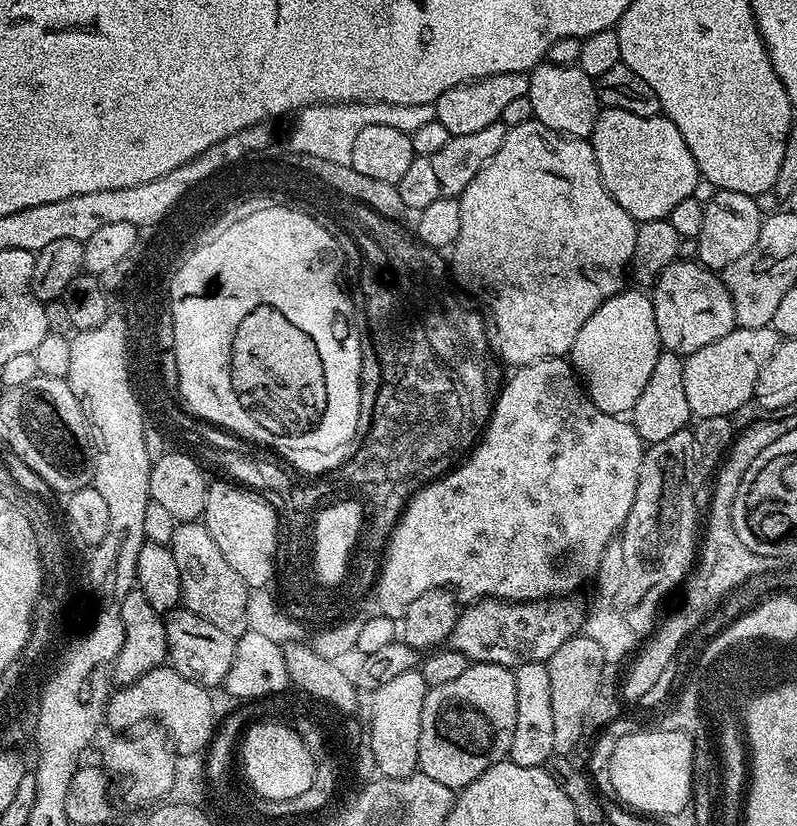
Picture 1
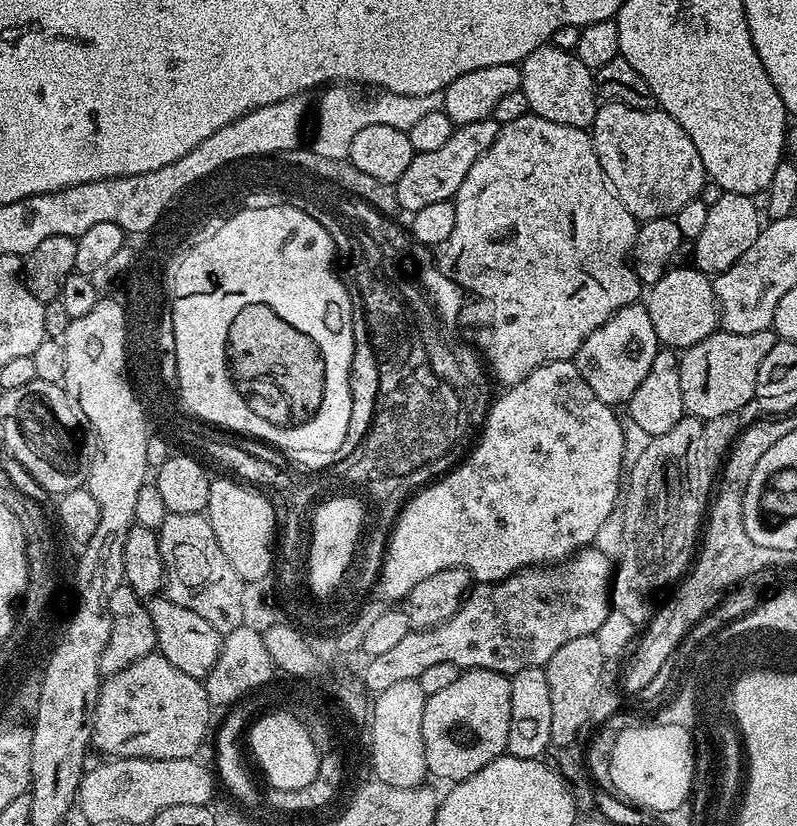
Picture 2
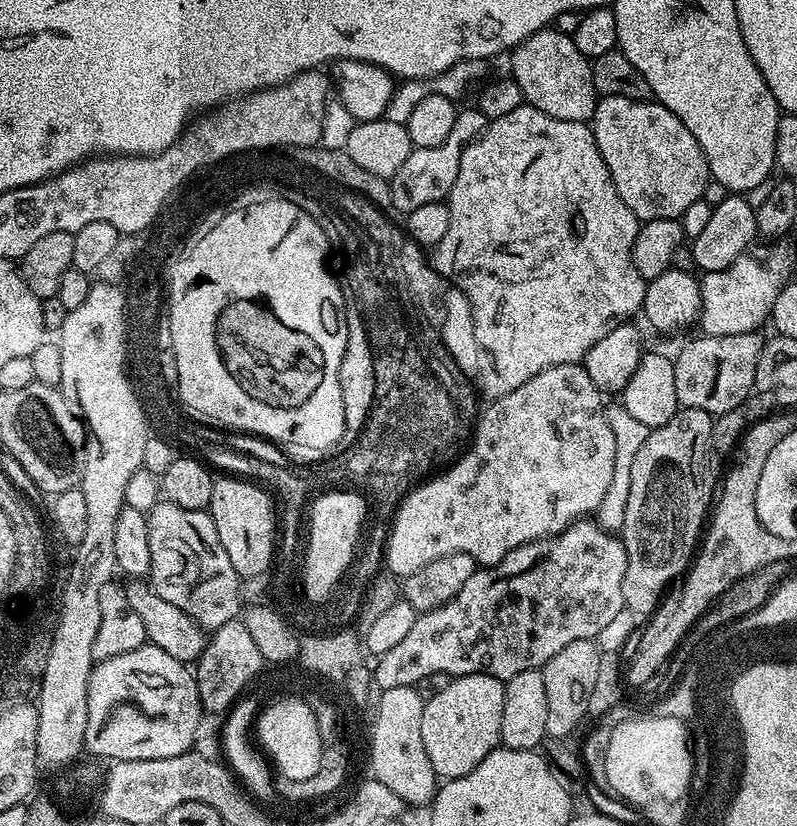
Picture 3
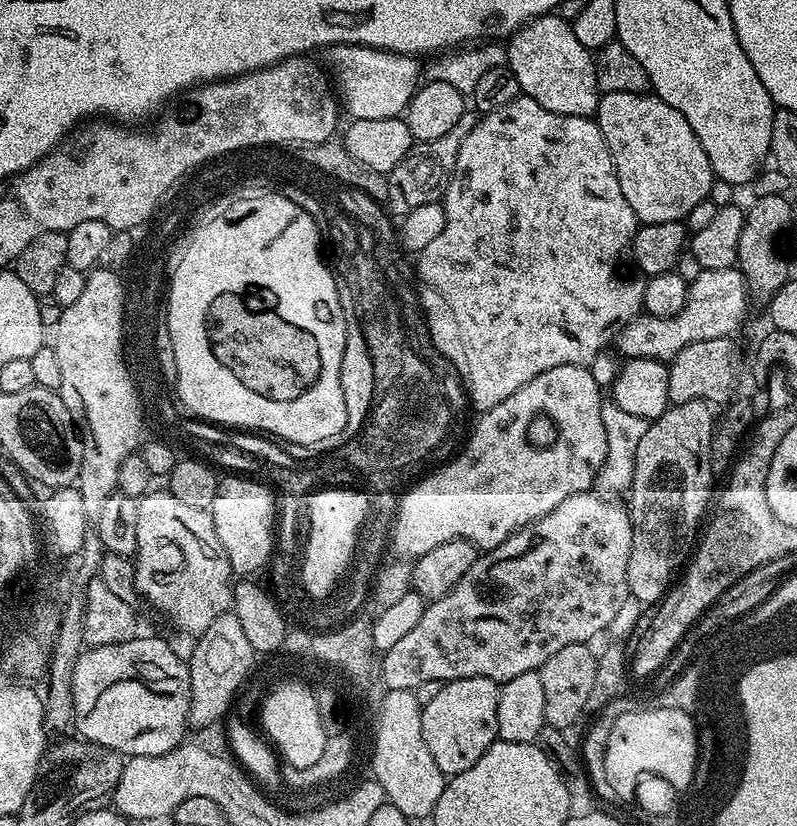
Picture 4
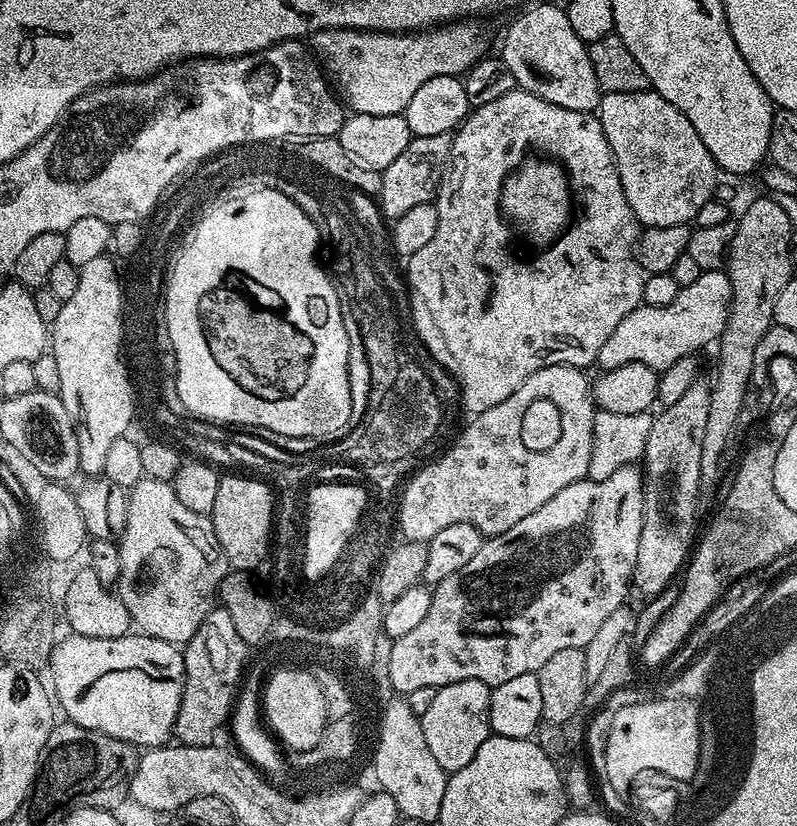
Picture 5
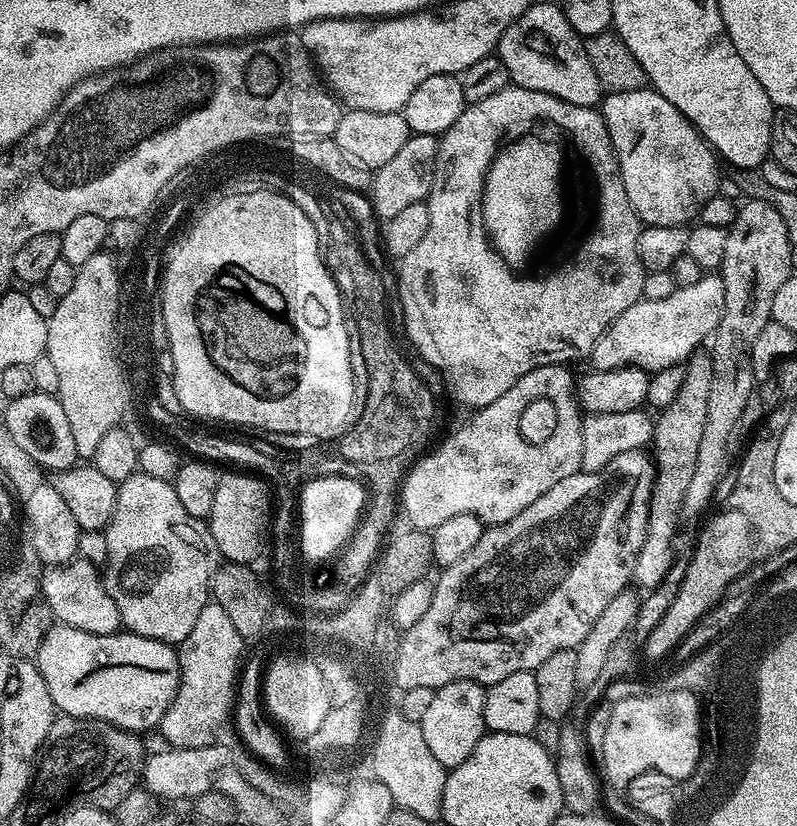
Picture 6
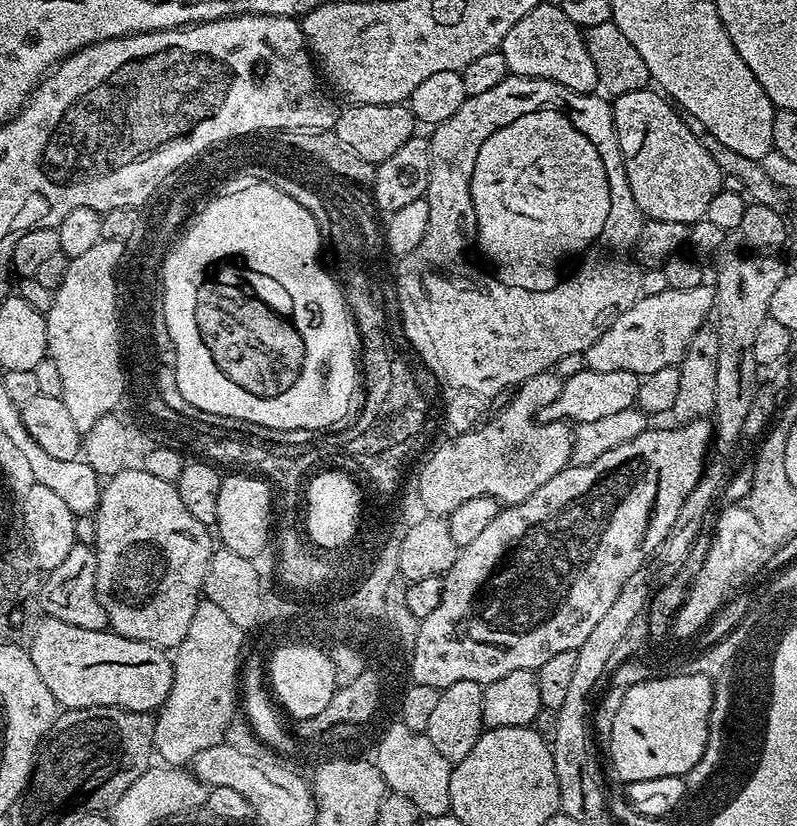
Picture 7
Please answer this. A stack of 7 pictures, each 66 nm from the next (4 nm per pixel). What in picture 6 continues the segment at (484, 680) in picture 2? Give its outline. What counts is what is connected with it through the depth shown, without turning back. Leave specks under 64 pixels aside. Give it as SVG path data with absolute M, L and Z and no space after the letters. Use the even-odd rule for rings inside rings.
M473 680L446 682L446 686L433 691L430 707L418 721L422 735L426 738L426 746L430 746L434 758L438 758L438 762L442 762L446 770L462 766L462 762L466 762L466 758L474 754L474 746L478 746L480 739L486 735L484 727L485 691L485 685Z

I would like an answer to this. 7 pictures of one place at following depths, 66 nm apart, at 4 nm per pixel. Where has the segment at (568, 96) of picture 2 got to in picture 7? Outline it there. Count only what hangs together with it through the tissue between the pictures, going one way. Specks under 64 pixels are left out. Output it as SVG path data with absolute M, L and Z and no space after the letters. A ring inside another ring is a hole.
M542 2L530 10L522 22L514 22L498 50L506 58L511 75L553 80L575 92L597 91L600 82L598 70L594 70L590 50L586 50L584 33L570 22L570 18L566 18L559 3Z

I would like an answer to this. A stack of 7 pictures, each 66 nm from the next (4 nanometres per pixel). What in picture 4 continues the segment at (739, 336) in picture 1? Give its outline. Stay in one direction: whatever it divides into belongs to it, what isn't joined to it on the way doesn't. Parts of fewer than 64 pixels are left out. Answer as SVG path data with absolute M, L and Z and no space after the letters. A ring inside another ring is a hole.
M723 336L710 338L706 342L690 342L668 364L670 378L669 405L707 400L713 406L727 405L733 399L736 388L736 375L740 372L740 352L736 349L735 339Z

